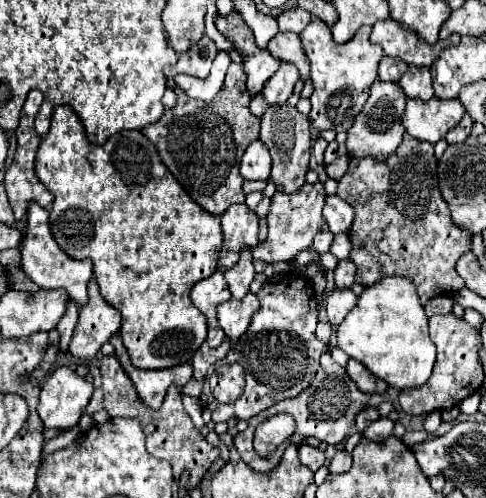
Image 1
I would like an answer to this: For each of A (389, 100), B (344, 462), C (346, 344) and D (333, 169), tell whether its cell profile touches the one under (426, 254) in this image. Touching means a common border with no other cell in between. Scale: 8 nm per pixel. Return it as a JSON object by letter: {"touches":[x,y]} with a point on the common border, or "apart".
{"A":{"touches":[382,158]},"B":"apart","C":{"touches":[404,277]},"D":{"touches":[346,169]}}

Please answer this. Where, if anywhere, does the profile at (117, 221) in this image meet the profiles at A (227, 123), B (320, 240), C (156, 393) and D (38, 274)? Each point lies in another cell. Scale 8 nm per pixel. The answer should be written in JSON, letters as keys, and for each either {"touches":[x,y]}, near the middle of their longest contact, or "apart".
{"A":{"touches":[175,177]},"B":"apart","C":{"touches":[145,368]},"D":{"touches":[63,250]}}

